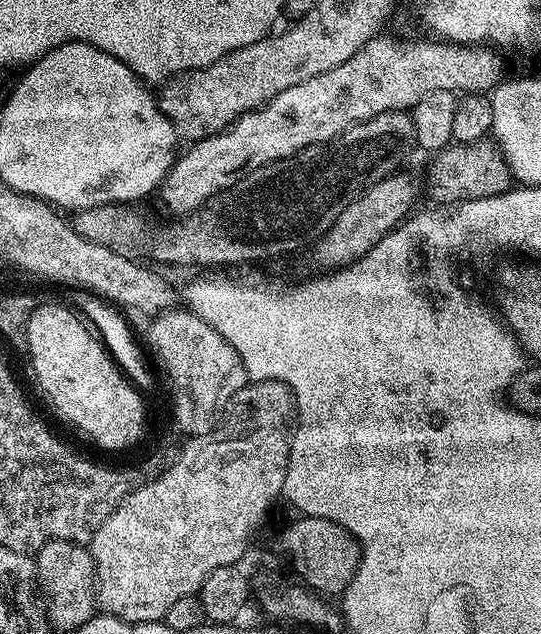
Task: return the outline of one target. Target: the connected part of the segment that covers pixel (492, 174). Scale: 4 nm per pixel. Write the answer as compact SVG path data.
M492 140L456 142L444 147L428 166L428 194L436 204L482 200L513 189L514 179L508 160Z

